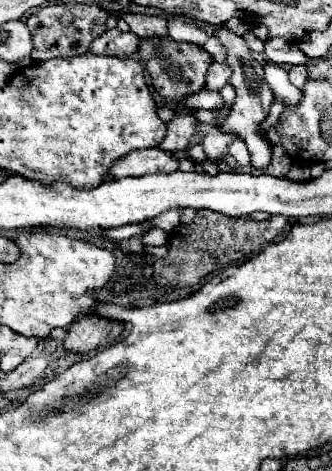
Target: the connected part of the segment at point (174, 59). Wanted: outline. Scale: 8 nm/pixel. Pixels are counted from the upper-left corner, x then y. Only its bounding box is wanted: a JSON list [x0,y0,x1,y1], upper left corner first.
[139,37,213,101]

